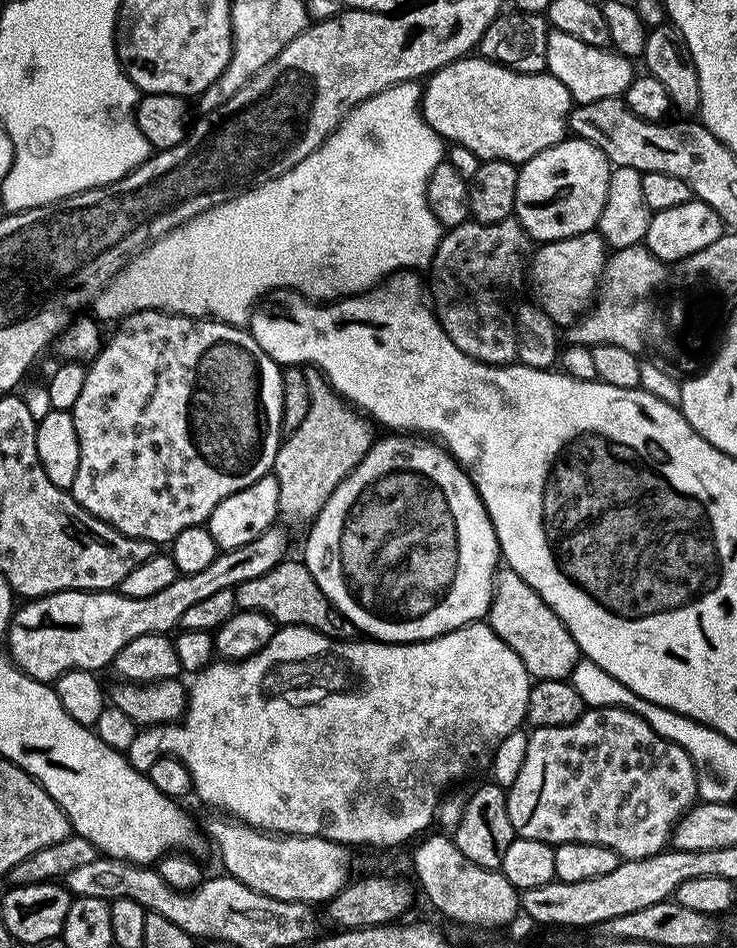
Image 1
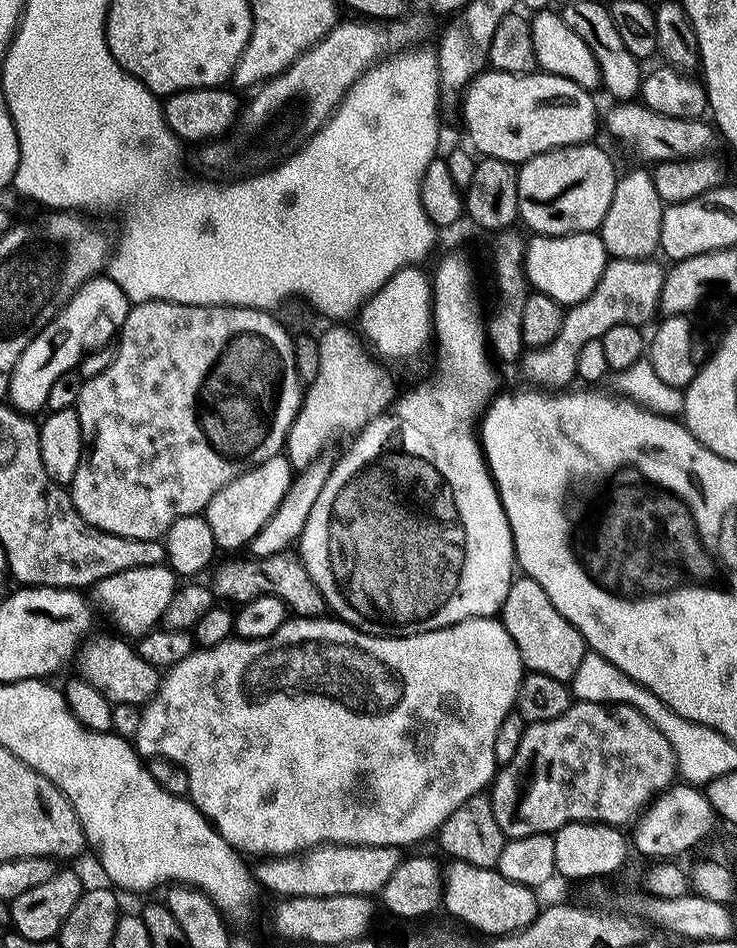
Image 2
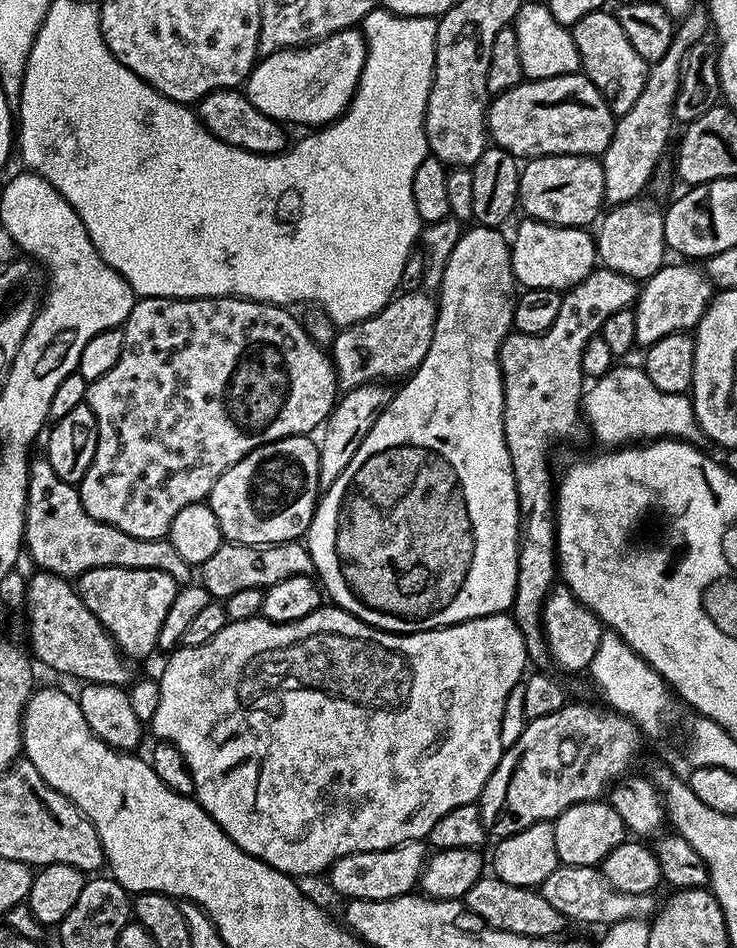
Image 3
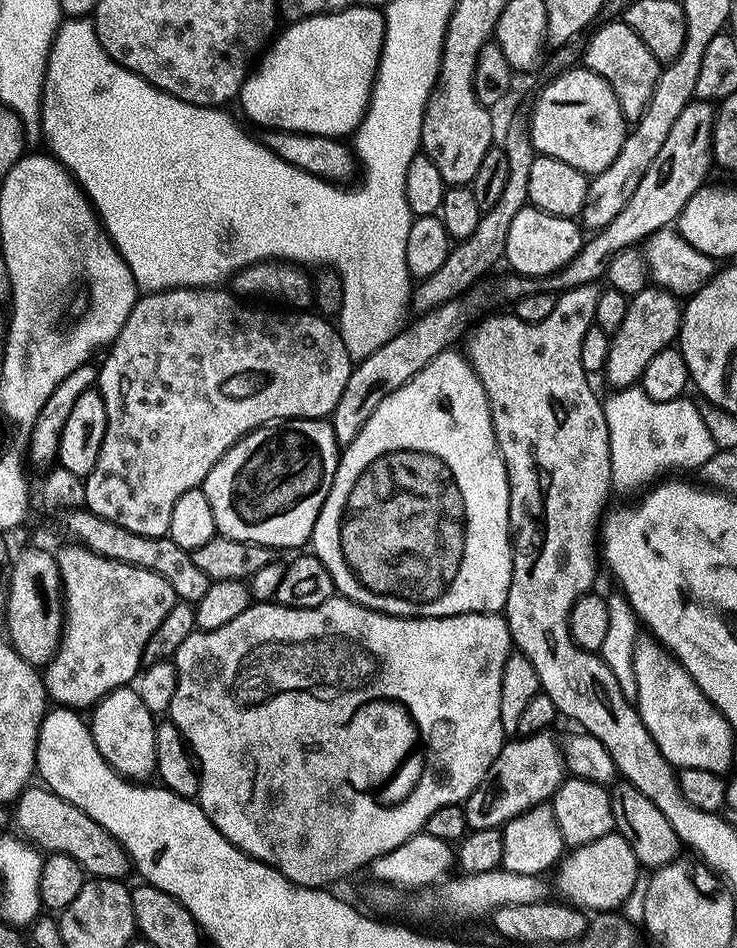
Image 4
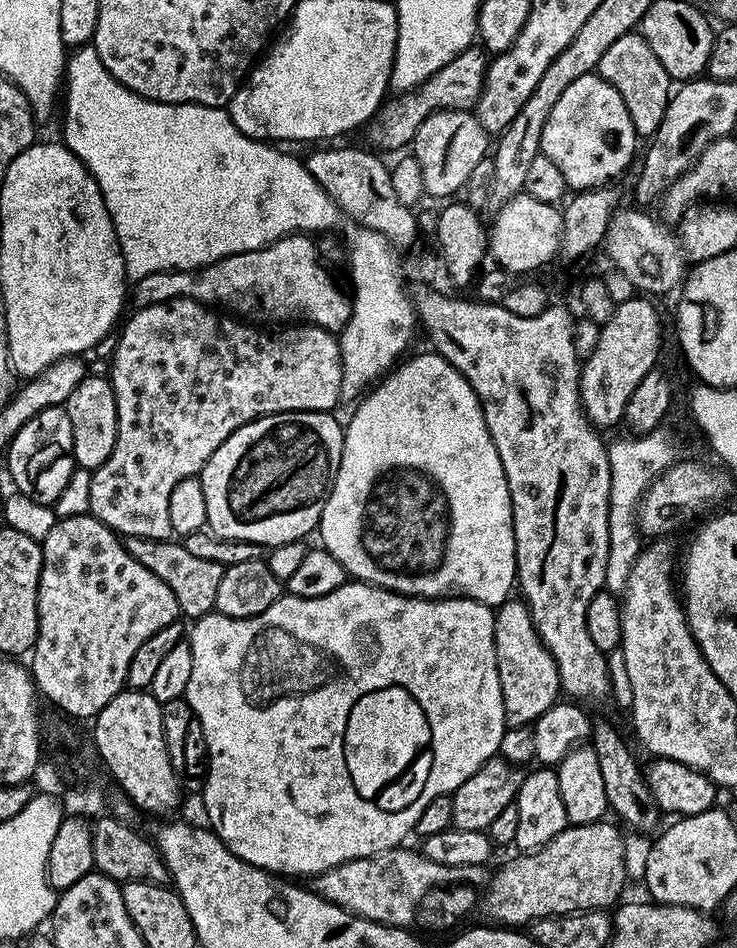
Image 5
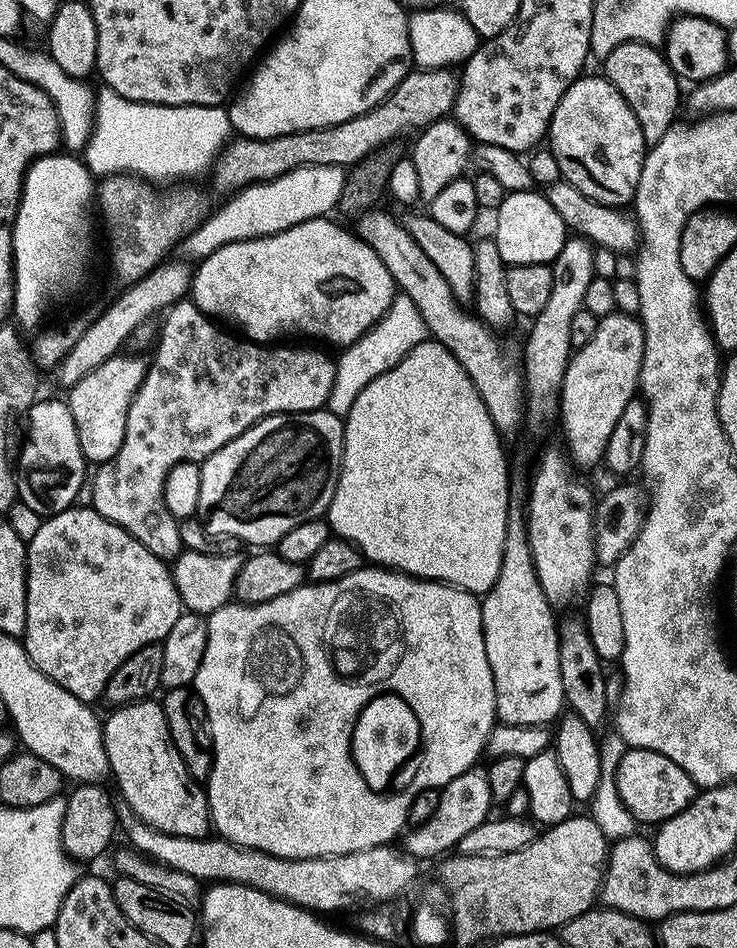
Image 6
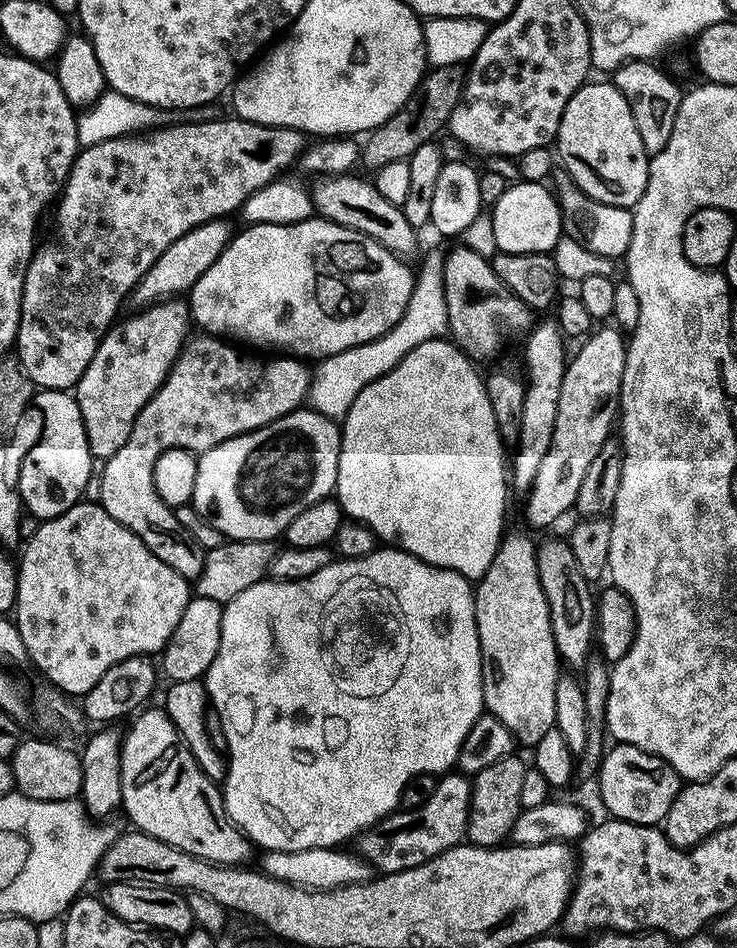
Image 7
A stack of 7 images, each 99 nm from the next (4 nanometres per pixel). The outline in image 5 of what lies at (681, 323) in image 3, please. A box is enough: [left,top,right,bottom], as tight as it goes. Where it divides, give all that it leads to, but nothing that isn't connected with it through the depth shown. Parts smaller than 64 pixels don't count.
[580,298,660,429]

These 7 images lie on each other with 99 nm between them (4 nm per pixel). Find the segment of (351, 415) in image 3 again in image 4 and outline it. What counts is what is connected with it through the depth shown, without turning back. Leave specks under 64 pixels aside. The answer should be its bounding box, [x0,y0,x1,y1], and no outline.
[330,286,488,446]

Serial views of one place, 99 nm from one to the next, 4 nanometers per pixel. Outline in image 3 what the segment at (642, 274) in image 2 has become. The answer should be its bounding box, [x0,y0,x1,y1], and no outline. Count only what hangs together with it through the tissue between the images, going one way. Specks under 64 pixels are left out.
[500,266,637,661]

